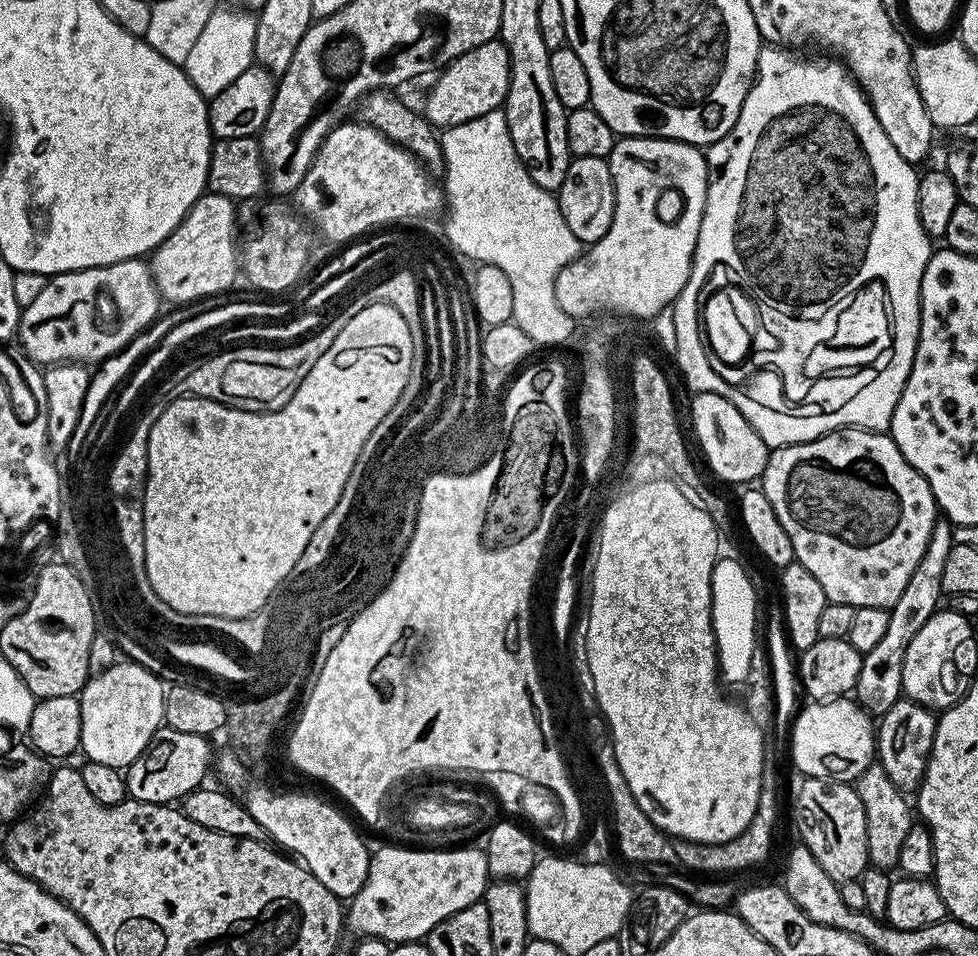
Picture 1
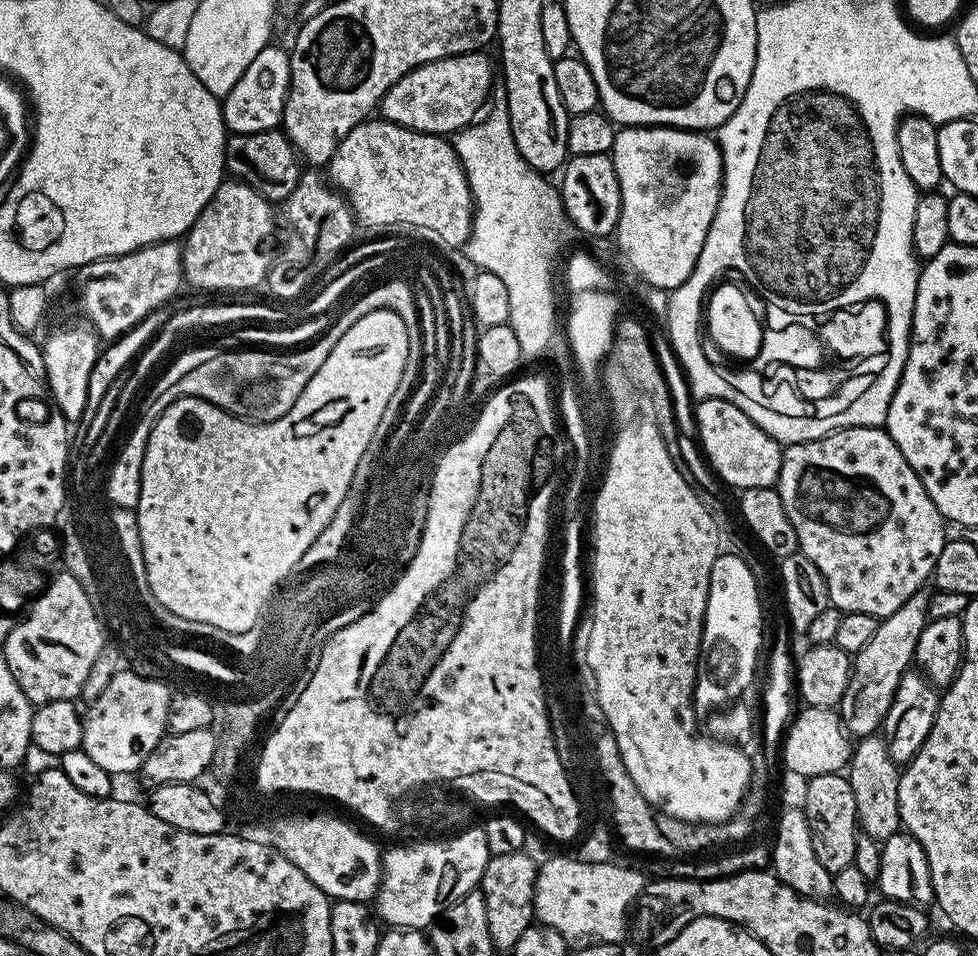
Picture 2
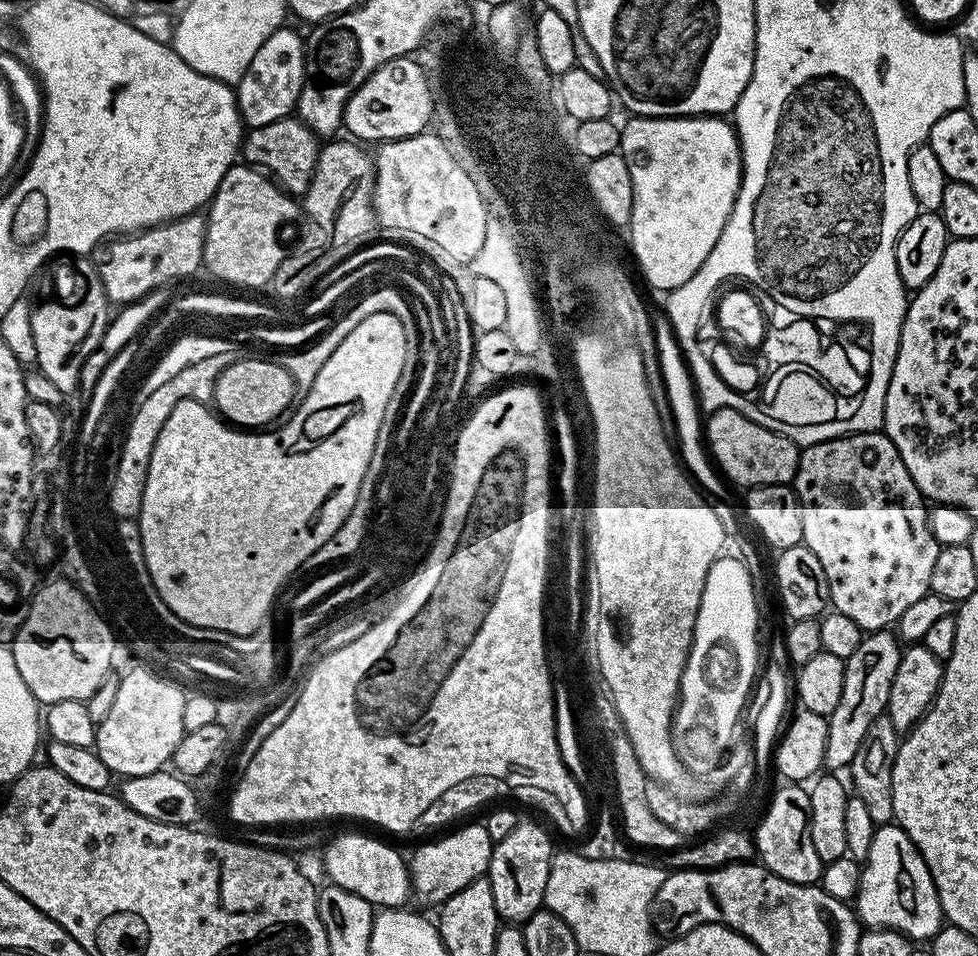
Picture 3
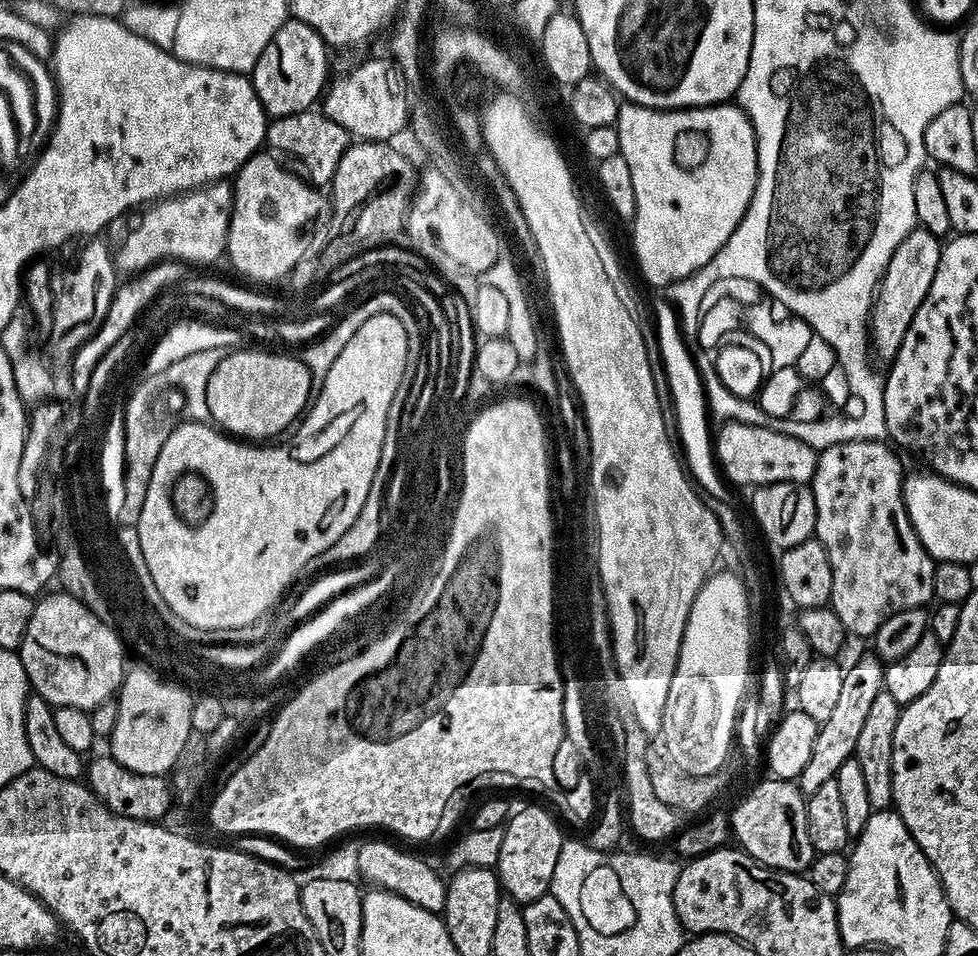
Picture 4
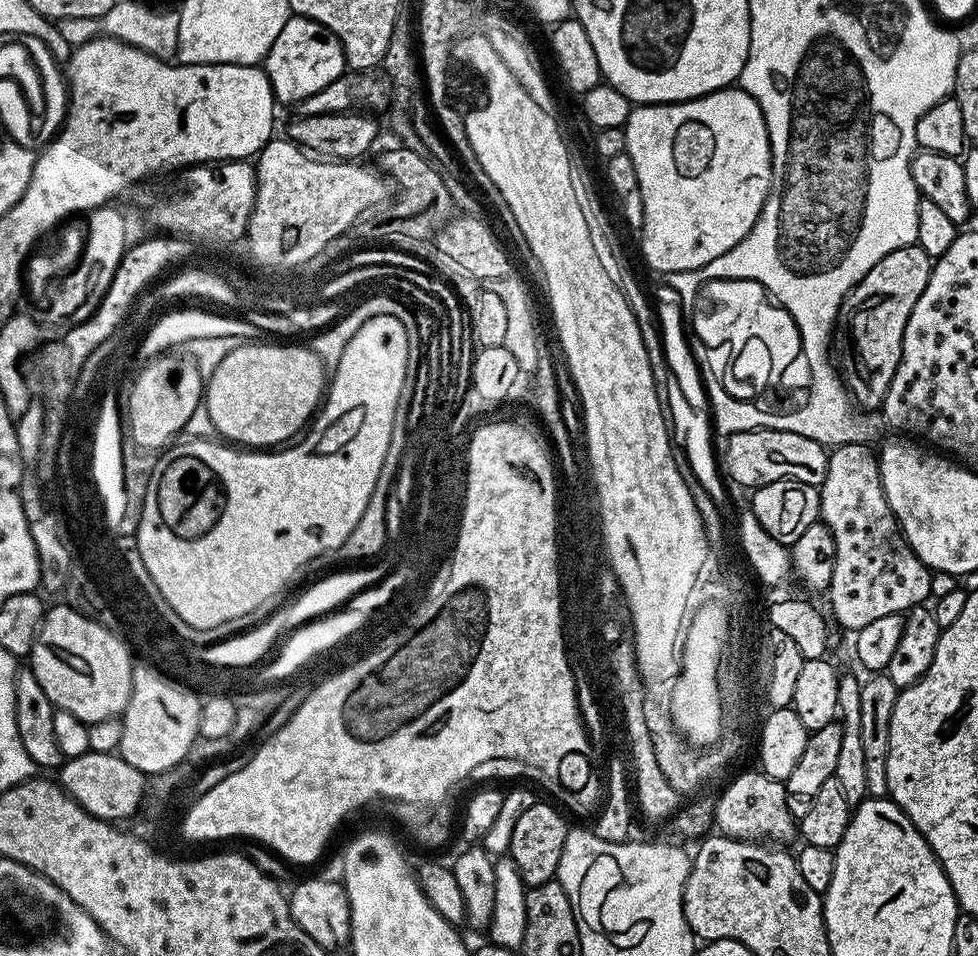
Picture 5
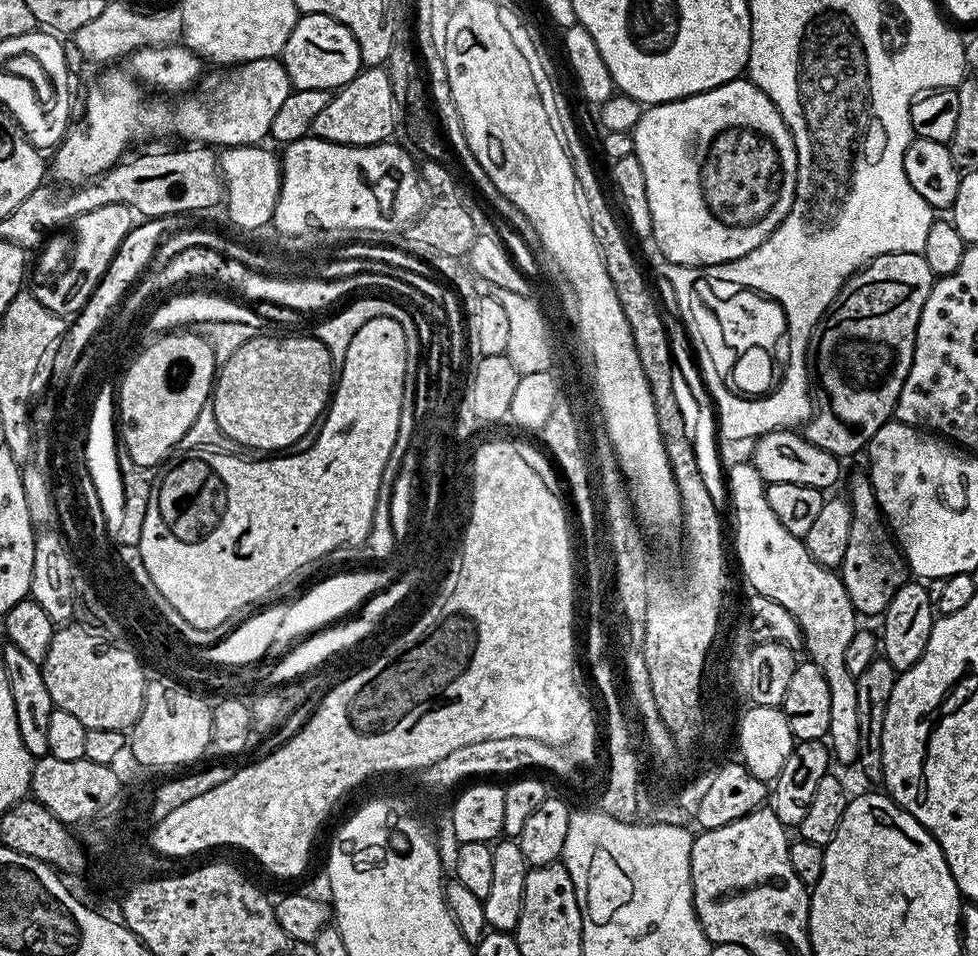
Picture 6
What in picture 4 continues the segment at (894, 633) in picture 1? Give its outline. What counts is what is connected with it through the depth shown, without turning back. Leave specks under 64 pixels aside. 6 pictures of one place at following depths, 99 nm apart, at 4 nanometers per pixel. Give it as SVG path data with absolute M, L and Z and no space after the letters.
M875 654L862 657L853 668L844 668L838 702L834 705L830 718L826 718L826 722L819 725L814 738L814 750L810 750L810 762L802 766L802 774L798 778L798 787L805 797L812 796L814 790L819 790L824 783L835 780L838 770L842 770L842 762L855 757L858 733L866 723L870 705L874 698L878 698L878 694L884 691L884 670L885 665Z

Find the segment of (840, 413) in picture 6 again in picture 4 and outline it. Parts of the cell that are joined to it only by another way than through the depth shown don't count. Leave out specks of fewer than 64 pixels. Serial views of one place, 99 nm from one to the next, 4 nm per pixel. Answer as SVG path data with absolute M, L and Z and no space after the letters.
M919 226L913 228L910 234L906 234L906 238L902 238L902 242L894 250L890 262L884 268L884 275L880 278L870 313L870 344L871 347L872 344L876 347L878 355L891 358L900 349L902 338L906 334L918 306L922 306L922 302L930 290L930 282L934 282L934 274L938 270L941 251L941 237L930 234L930 230Z

